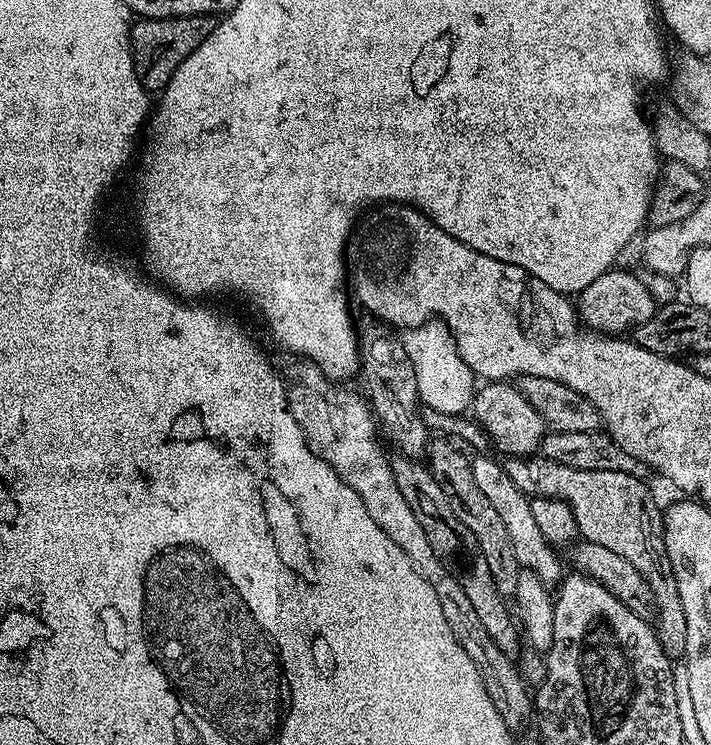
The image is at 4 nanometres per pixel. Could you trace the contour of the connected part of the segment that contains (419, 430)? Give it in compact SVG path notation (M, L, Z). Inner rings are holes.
M375 318L364 319L368 320L362 321L361 324L359 321L358 324L360 372L362 377L364 376L363 391L366 393L372 415L376 417L387 443L392 443L399 455L423 457L428 451L430 435L428 436L428 428L424 425L420 378L409 345L405 344L389 325Z

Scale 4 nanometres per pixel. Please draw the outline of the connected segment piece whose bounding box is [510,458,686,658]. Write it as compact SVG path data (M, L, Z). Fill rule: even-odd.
M516 458L511 463L511 474L522 491L565 500L574 510L584 540L606 546L606 550L626 558L626 562L632 563L638 574L650 582L656 603L654 627L658 642L668 657L683 657L686 650L686 610L682 610L678 582L666 554L662 508L656 505L651 490L644 485L645 481L614 470L574 470L543 458Z

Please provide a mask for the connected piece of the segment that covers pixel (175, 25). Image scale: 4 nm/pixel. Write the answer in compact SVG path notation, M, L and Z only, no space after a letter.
M168 16L165 20L140 18L132 26L132 57L136 73L149 93L159 93L170 82L174 70L210 38L216 29L217 21L206 16Z

